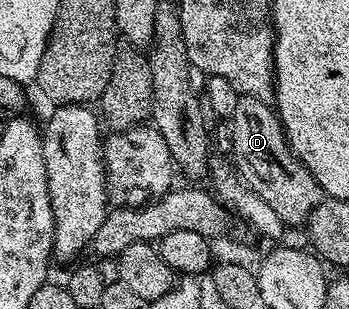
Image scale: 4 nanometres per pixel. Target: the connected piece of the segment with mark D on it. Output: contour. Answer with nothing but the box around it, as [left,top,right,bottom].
[231,95,323,226]

